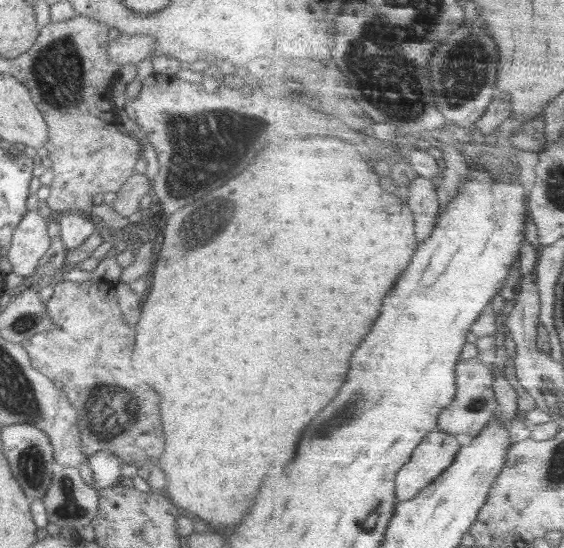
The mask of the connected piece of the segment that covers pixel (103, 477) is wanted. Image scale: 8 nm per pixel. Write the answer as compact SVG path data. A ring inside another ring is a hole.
M102 450L87 458L87 463L94 475L94 490L100 492L119 484L121 476L121 462L109 450Z

